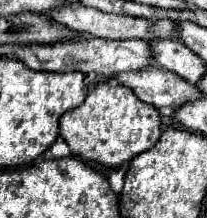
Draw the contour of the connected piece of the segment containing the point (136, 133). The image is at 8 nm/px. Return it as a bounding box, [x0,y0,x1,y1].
[61,82,161,168]

